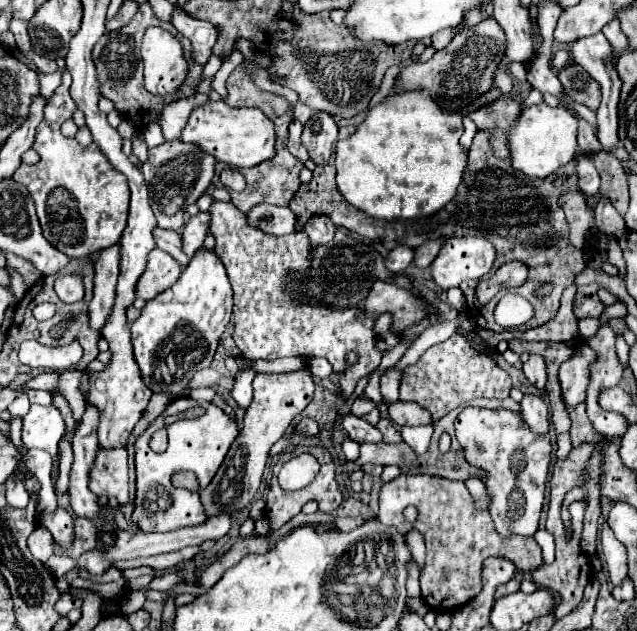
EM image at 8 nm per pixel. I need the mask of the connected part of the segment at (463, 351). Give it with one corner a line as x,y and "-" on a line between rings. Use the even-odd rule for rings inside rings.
453,335
445,343
427,349
421,359
403,371
401,379
401,401
413,401
431,413
433,421
439,421
455,407
475,397
509,397
511,379
509,375
489,357
477,353
463,337

